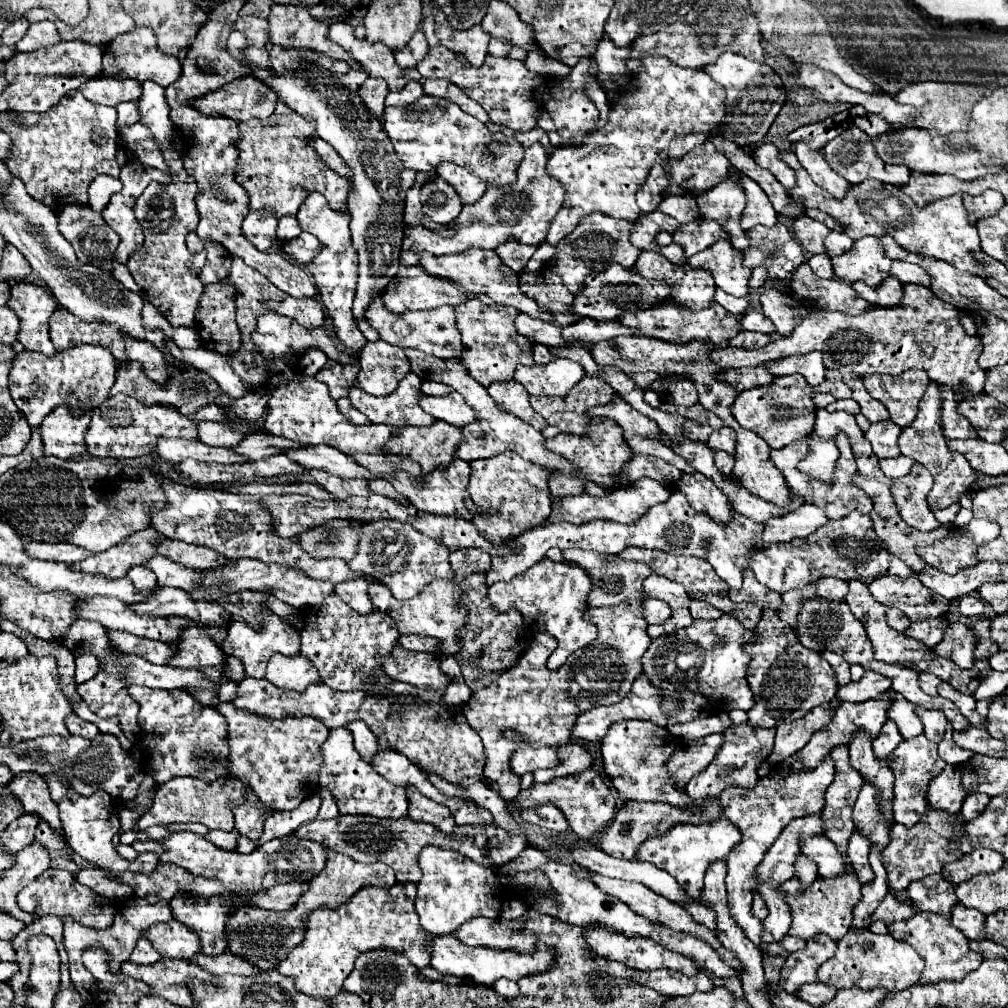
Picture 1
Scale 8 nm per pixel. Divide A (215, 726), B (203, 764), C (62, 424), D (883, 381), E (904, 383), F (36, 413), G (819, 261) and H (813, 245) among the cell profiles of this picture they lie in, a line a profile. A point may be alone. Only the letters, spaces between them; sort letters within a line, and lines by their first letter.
A B
C
D E
F
G
H

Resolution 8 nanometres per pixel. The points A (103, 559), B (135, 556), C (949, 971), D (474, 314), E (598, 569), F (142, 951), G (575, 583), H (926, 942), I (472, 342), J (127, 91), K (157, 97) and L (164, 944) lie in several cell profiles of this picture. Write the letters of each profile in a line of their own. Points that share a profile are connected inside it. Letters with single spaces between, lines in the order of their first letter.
A B
C H
D I
E
F
G
J
K
L

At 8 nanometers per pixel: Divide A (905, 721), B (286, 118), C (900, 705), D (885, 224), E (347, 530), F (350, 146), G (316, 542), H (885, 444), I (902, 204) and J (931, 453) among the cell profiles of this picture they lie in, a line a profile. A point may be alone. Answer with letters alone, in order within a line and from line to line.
A C
B
D I
E G
F
H
J

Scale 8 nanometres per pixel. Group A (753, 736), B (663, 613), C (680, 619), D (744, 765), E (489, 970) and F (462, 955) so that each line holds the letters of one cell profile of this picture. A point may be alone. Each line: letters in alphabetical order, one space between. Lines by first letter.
A D
B
C
E F

